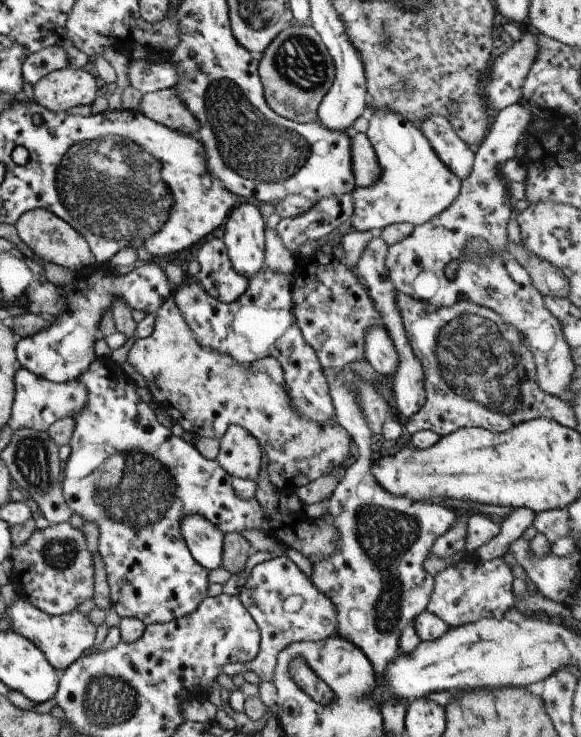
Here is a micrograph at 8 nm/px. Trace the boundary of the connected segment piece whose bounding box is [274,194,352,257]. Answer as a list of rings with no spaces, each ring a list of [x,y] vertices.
[[[350,194],[323,197],[315,200],[314,205],[298,217],[281,219],[274,231],[283,246],[295,257],[304,242],[328,239],[336,233],[337,226],[349,220],[351,213]]]

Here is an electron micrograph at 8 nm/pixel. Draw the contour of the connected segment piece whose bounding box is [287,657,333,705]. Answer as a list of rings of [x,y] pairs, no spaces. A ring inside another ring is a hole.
[[[292,658],[287,664],[287,674],[293,683],[317,704],[326,705],[333,700],[331,689],[307,666],[303,658]]]

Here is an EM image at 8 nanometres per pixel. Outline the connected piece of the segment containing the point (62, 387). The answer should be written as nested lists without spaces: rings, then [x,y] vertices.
[[[16,366],[13,375],[14,399],[7,424],[13,432],[19,429],[46,431],[53,422],[62,418],[74,419],[87,405],[87,387],[77,379],[54,383],[35,376],[21,366]]]

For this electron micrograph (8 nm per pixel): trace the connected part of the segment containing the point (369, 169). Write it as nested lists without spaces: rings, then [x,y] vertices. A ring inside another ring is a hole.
[[[351,132],[351,168],[356,187],[372,185],[379,176],[379,165],[365,133]]]

